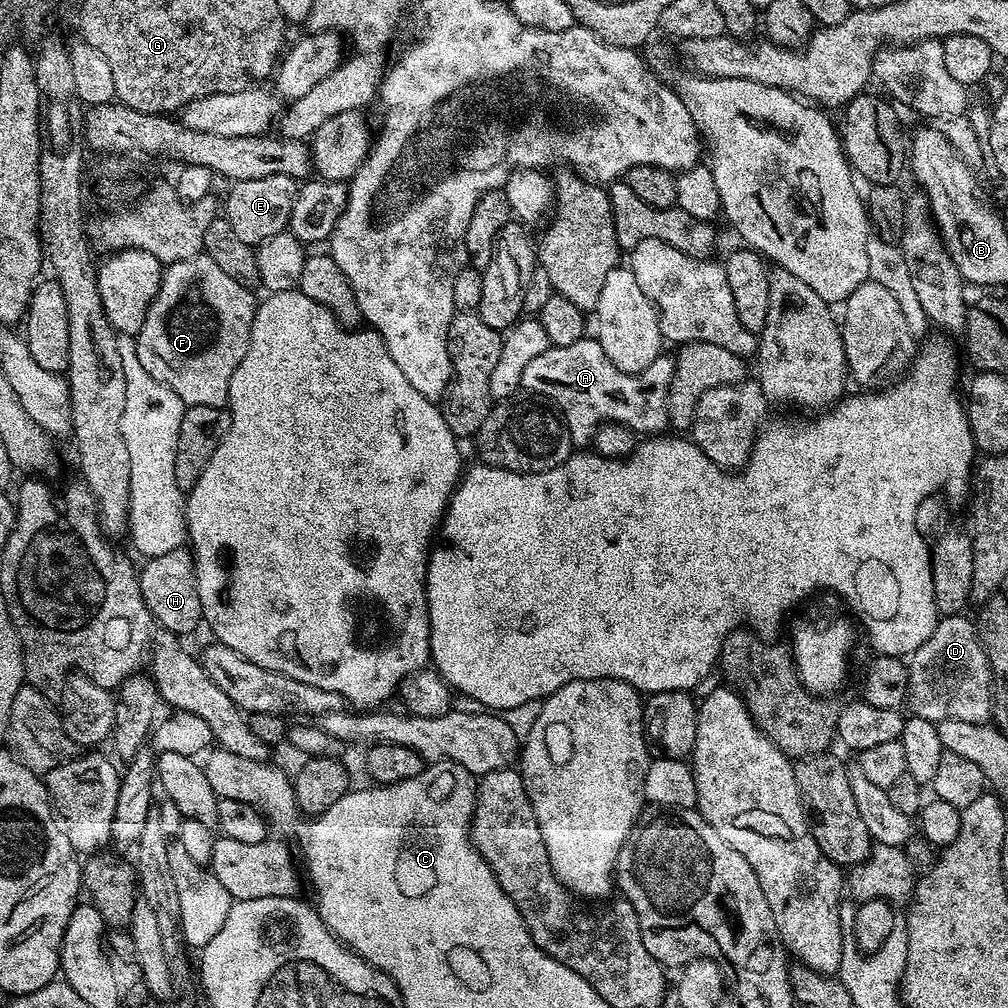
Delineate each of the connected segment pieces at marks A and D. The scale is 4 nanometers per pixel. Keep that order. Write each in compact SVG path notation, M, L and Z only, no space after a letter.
M585 338L578 342L570 342L570 346L553 346L546 354L538 354L533 358L522 373L522 388L525 393L536 398L543 398L556 405L560 415L568 424L568 433L573 441L588 446L593 443L596 432L601 424L621 424L637 434L660 434L669 427L668 422L668 391L676 369L675 359L671 355L661 354L646 366L639 374L623 372L606 358L606 350L594 338Z
M967 615L940 616L936 622L934 634L918 646L918 650L912 653L907 661L908 665L908 698L907 707L911 715L921 716L933 722L958 718L958 722L974 722L975 724L987 724L993 718L993 683L990 662L987 660L986 650L980 643L977 625L967 620Z

